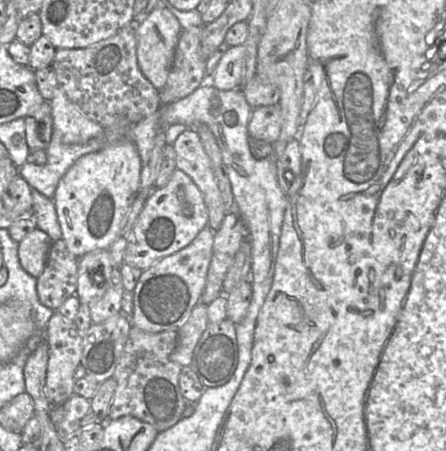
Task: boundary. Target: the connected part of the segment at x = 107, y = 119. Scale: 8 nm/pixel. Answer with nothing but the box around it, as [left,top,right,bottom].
[50,19,164,129]

